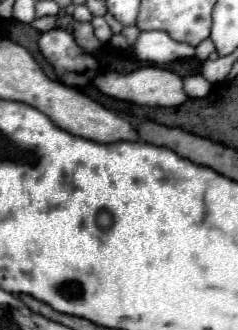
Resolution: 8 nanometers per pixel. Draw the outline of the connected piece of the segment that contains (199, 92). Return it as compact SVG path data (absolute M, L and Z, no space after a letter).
M197 74L183 80L185 92L189 98L205 98L211 90L211 82L197 82Z

